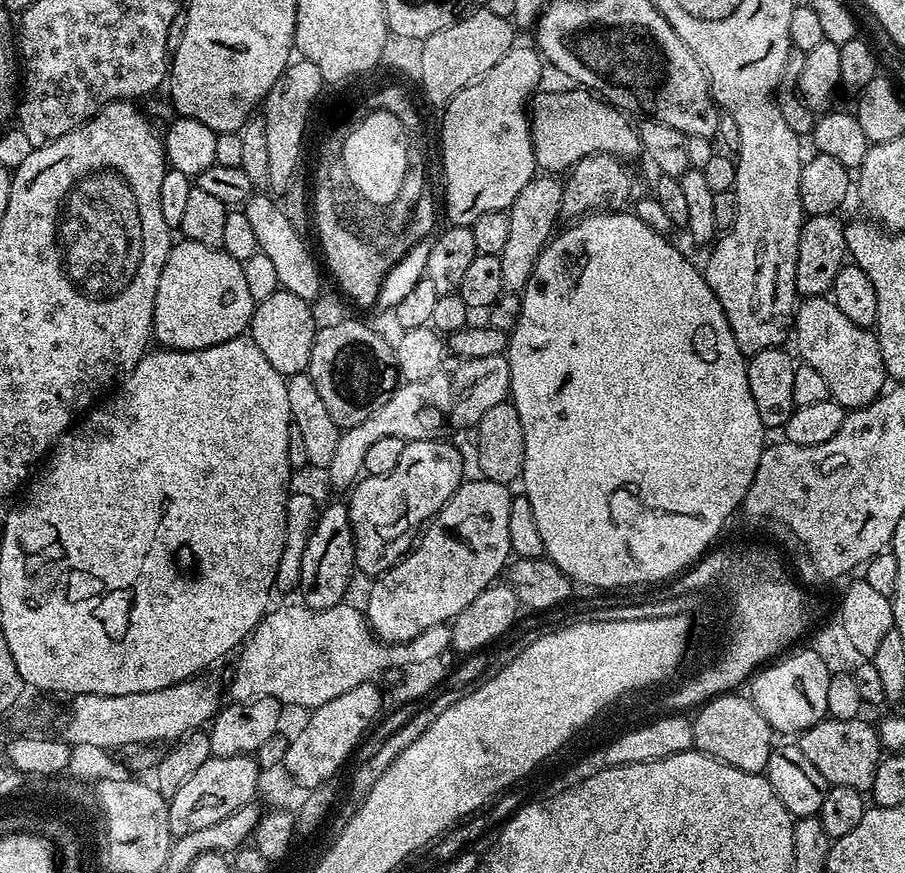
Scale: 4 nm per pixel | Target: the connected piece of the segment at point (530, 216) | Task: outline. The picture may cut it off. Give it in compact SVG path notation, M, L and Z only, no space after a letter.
M537 174L530 182L526 182L526 186L522 186L518 198L514 198L514 202L506 210L510 218L510 231L506 246L502 246L499 254L502 262L502 286L506 292L520 294L528 285L528 279L534 274L534 266L542 250L554 235L556 220L561 219L563 193L564 185L555 175Z

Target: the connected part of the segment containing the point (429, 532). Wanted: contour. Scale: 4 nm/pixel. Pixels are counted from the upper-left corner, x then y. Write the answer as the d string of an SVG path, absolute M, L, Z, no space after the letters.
M483 478L465 479L454 490L454 494L442 506L440 513L432 517L430 523L419 533L414 547L408 555L401 558L396 565L381 576L371 581L372 589L368 592L366 615L372 633L388 644L405 644L408 640L418 638L422 630L430 626L448 624L456 619L457 614L466 610L482 590L497 583L496 576L505 571L513 555L510 546L510 502L514 492L509 485L499 484Z

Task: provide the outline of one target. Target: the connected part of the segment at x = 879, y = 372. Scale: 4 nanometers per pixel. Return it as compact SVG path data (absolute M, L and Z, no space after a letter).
M805 296L794 313L795 351L826 381L829 397L845 408L865 408L885 391L886 373L875 331L858 326L828 296Z

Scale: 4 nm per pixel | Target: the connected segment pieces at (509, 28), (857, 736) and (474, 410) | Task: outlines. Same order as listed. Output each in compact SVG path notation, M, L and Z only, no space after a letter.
M481 6L475 12L463 16L454 26L446 26L446 30L438 30L438 34L430 34L422 46L422 68L418 81L424 87L424 96L432 104L447 105L466 86L480 80L514 47L517 43L517 29L512 20L498 18L498 14L490 14L487 6Z
M825 718L799 733L798 743L802 754L806 754L808 761L817 768L818 774L826 778L831 786L850 786L854 790L864 792L871 789L874 782L874 770L882 759L882 745L880 733L864 721L864 718L855 720L833 720Z
M445 355L442 366L438 366L430 378L422 382L401 383L390 394L390 398L386 398L386 402L382 402L378 410L370 414L370 418L366 418L366 422L358 422L358 426L350 426L341 431L326 476L334 487L351 489L364 472L367 448L373 442L378 442L378 438L402 438L407 442L429 435L428 424L420 420L420 412L433 408L446 423L453 424L456 428L472 430L482 414L486 414L486 410L509 399L511 390L507 355L482 358Z

